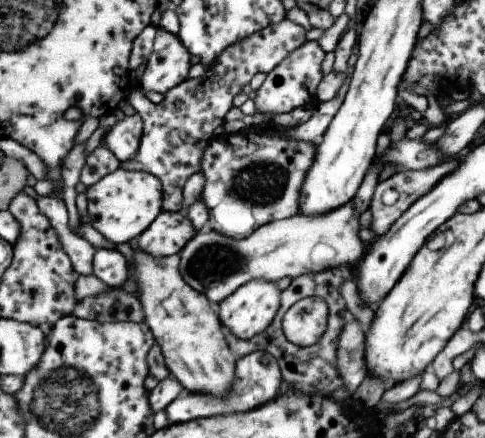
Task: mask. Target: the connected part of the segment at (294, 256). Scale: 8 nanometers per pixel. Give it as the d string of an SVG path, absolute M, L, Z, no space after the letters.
M353 202L344 204L341 208L328 212L326 215L306 217L295 215L286 219L279 219L260 226L250 236L242 239L230 238L216 232L196 233L190 242L181 250L181 274L185 281L196 291L202 293L216 307L225 298L228 298L238 288L250 280L266 280L278 282L289 277L291 280L304 274L318 274L324 270L334 270L340 266L354 268L367 251L367 244L359 236L362 226L359 225L359 216L356 215Z

